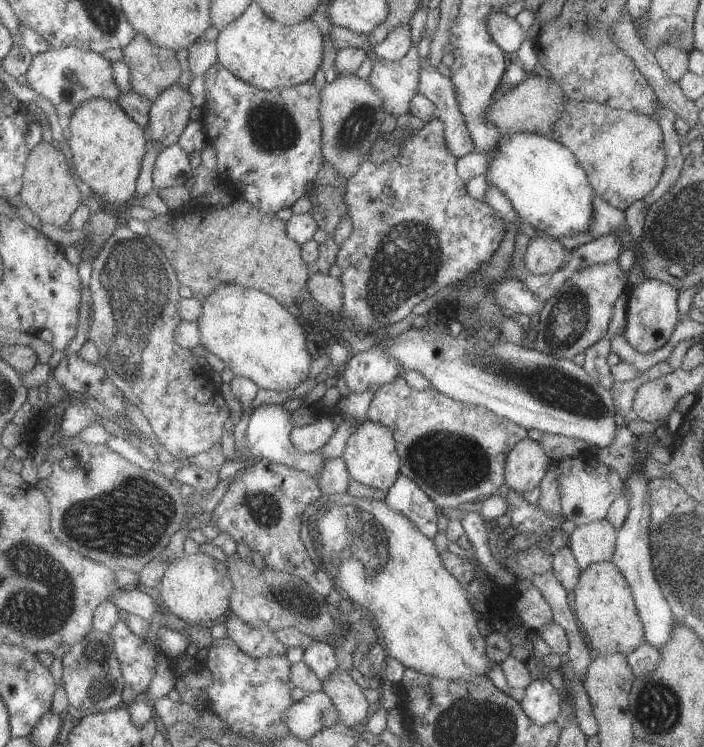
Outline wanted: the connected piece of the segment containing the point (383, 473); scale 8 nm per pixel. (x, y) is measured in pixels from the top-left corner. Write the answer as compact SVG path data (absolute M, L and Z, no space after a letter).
M367 418L350 435L343 450L350 476L364 485L382 490L391 490L401 474L401 457L395 433L386 424Z

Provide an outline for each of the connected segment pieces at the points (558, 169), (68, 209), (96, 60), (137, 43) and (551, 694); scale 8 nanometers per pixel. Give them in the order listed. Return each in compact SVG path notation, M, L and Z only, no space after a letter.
M519 131L509 133L500 139L495 148L486 157L487 167L484 173L487 184L497 187L517 213L521 222L531 224L536 231L543 231L550 238L571 236L570 233L587 232L591 216L591 197L593 190L585 171L579 166L575 155L551 137L539 133Z
M49 142L37 143L30 151L28 164L24 170L24 187L20 196L21 202L27 205L37 216L37 221L68 229L72 216L82 205L83 198L77 180L71 173L65 154Z
M85 46L62 49L53 47L46 53L36 55L26 79L29 88L36 91L45 103L52 103L59 116L71 118L75 107L83 101L97 97L116 100L120 91L113 74L113 64L100 53L85 50Z
M138 33L122 52L124 64L129 68L131 88L152 101L179 82L179 76L185 69L173 49L153 44L143 33Z
M545 679L530 682L519 702L525 716L539 726L559 721L559 703L559 694Z

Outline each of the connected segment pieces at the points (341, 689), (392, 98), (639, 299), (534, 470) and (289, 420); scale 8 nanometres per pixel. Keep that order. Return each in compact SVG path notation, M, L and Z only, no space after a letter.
M337 667L324 682L324 691L341 712L344 725L357 726L369 716L369 699L365 696L364 688L351 676L350 671Z
M418 45L401 60L376 58L367 80L384 100L384 109L393 116L409 115L411 101L420 92L422 56Z
M643 279L633 290L627 292L626 327L622 334L629 346L637 352L651 352L665 345L678 322L678 291L666 283L651 279Z
M521 439L505 457L503 489L522 493L537 487L549 464L539 443Z
M260 404L250 416L249 425L245 431L245 446L237 454L240 454L240 457L247 456L247 451L251 449L254 461L269 459L277 464L307 471L316 478L326 460L321 460L321 456L314 453L300 453L294 448L291 440L294 427L293 412L288 408L283 408L282 404Z

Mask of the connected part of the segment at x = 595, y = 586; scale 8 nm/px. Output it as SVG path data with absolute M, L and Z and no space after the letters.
M610 560L590 564L580 571L573 592L576 621L587 645L597 654L621 653L626 656L643 640L642 622L629 585Z

